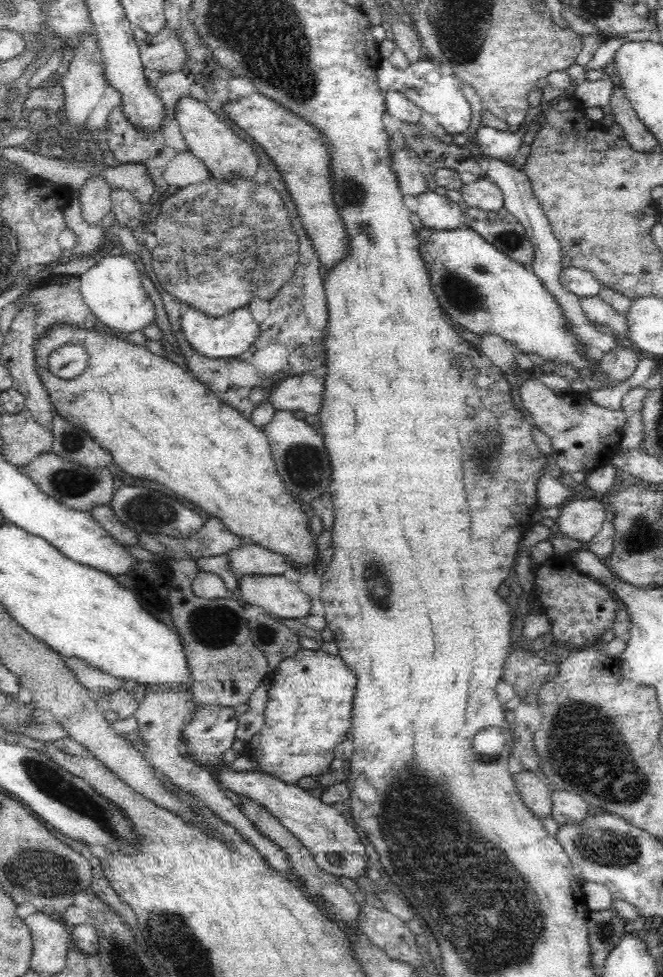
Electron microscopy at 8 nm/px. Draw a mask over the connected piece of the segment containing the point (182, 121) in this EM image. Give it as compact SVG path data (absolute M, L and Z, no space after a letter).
M183 96L177 100L173 113L175 114L173 127L181 131L190 152L207 166L212 176L222 179L254 177L260 166L258 155L248 143L229 130L224 120L212 112L206 103L194 97Z

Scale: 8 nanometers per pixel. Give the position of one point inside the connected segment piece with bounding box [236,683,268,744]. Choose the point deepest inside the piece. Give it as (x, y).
(252, 721)

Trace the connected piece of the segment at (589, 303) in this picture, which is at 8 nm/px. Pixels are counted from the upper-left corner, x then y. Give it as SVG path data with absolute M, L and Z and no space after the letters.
M599 296L580 297L579 301L589 322L600 324L600 326L609 326L611 330L617 331L618 335L627 336L628 325L625 316L606 304Z

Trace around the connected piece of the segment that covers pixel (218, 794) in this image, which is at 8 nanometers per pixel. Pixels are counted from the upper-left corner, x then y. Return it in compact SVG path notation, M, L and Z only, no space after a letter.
M164 685L160 686L160 690L159 688L148 688L148 690L146 690L146 695L144 696L144 700L142 700L142 703L140 703L140 707L138 708L138 710L136 710L134 716L136 718L136 722L138 723L138 729L133 736L140 738L140 740L144 742L144 746L146 747L146 751L147 751L147 754L145 756L148 758L148 760L152 761L151 765L155 768L155 770L157 770L157 772L161 772L161 774L163 774L165 778L168 778L175 786L181 788L184 792L191 794L194 798L197 798L199 802L201 802L201 804L206 805L212 812L214 812L214 815L218 816L218 819L222 819L222 821L224 821L226 825L230 825L234 827L234 829L236 829L237 834L239 834L243 838L243 840L245 840L245 842L247 842L250 846L252 846L252 848L255 848L255 851L258 852L261 858L263 858L276 872L279 872L284 878L287 878L292 884L296 885L296 887L298 887L298 889L304 893L305 897L308 896L308 893L306 893L306 889L302 889L302 887L297 886L296 878L294 878L294 875L292 875L292 865L290 865L292 864L292 861L288 859L288 855L284 853L284 850L278 848L278 846L272 843L272 841L270 841L268 837L264 837L264 835L262 835L262 833L260 833L260 831L258 831L255 828L255 825L243 814L242 811L240 811L240 808L238 808L238 806L234 804L232 800L228 799L228 797L224 795L224 791L220 789L217 780L208 771L205 771L202 767L198 766L196 763L190 762L189 760L185 760L180 755L180 750L178 750L178 742L181 736L180 730L182 730L182 724L185 716L188 714L190 708L193 708L195 705L196 704L194 704L194 702L191 701L191 698L189 698L189 694L187 694L187 690L178 690L178 692L175 692L175 690L167 690L167 688L165 688Z

